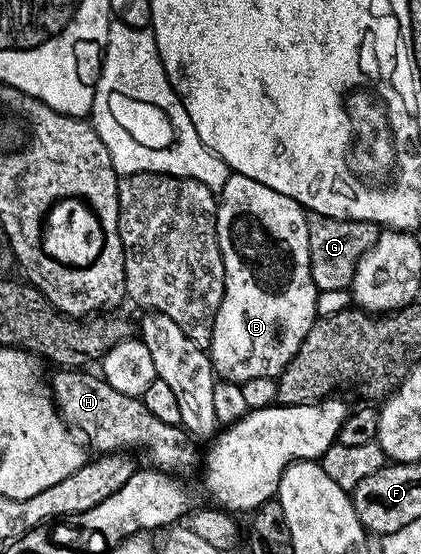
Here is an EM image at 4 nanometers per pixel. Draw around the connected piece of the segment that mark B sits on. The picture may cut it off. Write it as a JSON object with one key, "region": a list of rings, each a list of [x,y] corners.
{"region":[[[231,173],[217,199],[216,232],[226,283],[208,347],[214,373],[219,379],[239,384],[256,377],[277,379],[292,356],[296,356],[318,318],[316,300],[319,291],[312,280],[310,267],[308,214],[300,203],[292,200],[292,196],[284,196],[284,192],[276,192],[276,188],[268,188],[268,184],[260,184],[260,180],[252,180],[243,174]]]}

